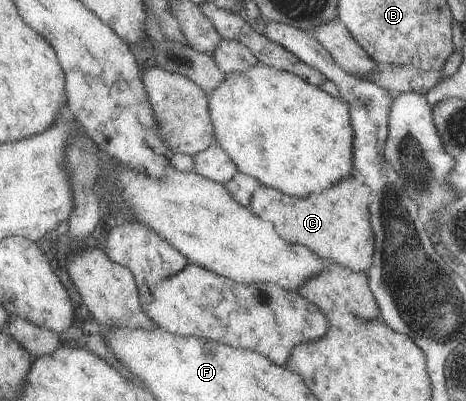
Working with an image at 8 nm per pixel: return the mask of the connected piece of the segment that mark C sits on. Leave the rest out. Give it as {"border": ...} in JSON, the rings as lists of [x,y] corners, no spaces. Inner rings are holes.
{"border":[[[356,175],[354,177],[346,177],[342,181],[338,180],[338,185],[328,187],[322,190],[320,195],[310,195],[310,197],[288,197],[281,191],[262,184],[254,191],[252,197],[252,205],[249,207],[258,217],[265,218],[274,224],[277,233],[292,244],[304,245],[314,253],[318,253],[318,257],[329,259],[341,266],[346,266],[352,271],[364,271],[371,266],[372,253],[374,251],[374,234],[370,227],[370,213],[368,213],[368,195],[370,190],[362,179]]]}

